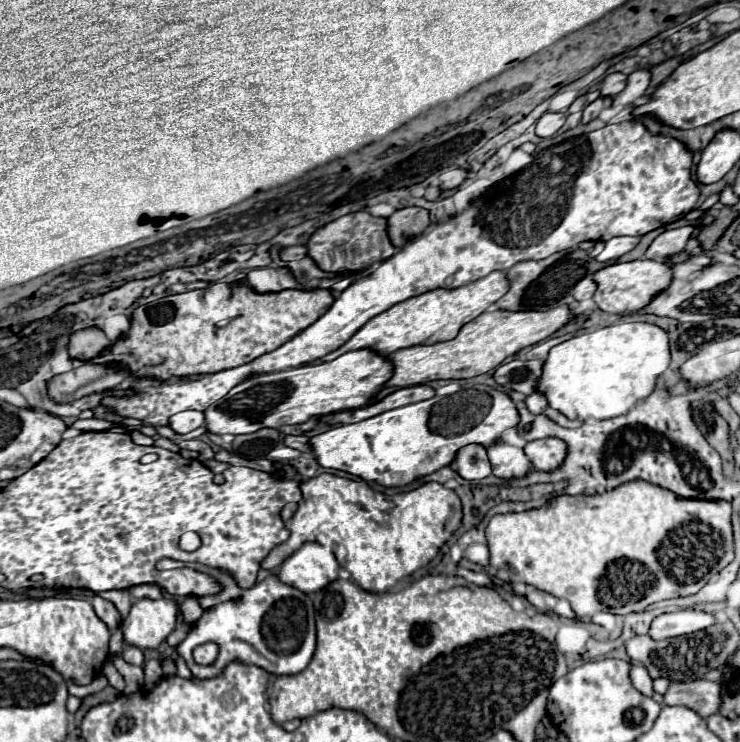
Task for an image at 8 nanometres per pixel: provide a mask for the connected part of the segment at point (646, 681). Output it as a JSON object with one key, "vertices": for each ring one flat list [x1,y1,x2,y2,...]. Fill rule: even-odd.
{"vertices":[[633,664,631,670,629,670,629,678,631,678,631,684,645,696,651,696,653,694,653,686,651,686,651,676,647,674,647,668,641,666,641,664]]}

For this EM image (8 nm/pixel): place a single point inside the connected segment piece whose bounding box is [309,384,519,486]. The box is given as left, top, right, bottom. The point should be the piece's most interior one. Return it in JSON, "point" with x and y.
{"point":[393,448]}

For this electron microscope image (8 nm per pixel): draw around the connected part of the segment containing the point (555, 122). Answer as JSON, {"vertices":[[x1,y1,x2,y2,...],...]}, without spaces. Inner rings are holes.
{"vertices":[[545,112,545,114,539,118,539,122,537,122,535,134,541,136,541,138,553,136,553,134,563,126,565,118,567,118,567,114,561,114,561,112,559,112,559,114,555,114,555,112]]}

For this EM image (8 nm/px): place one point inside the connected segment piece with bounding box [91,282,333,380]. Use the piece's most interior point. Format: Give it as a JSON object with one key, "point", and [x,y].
{"point":[178,335]}

